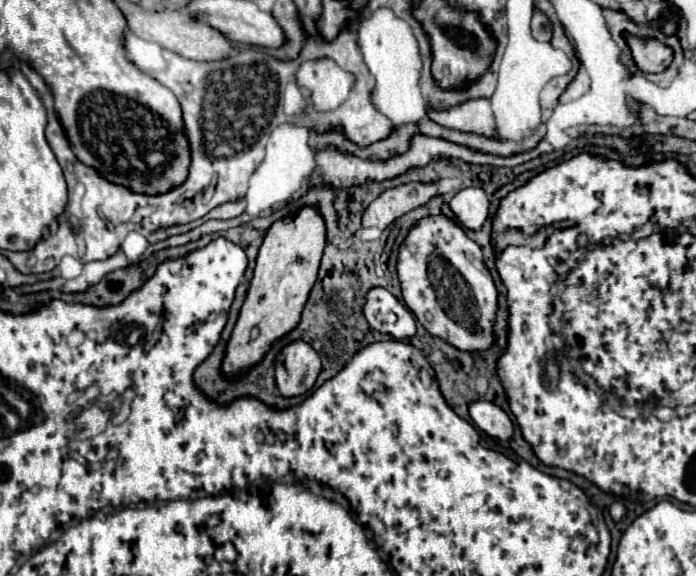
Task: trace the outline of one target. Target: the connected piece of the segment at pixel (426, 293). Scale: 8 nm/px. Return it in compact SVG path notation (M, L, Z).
M444 215L424 217L422 221L418 221L410 229L404 245L400 247L398 277L406 307L414 313L414 317L424 325L430 335L440 337L442 341L466 353L486 353L496 343L494 321L498 311L498 289L488 267L484 265L480 247L470 237L466 237L460 225Z

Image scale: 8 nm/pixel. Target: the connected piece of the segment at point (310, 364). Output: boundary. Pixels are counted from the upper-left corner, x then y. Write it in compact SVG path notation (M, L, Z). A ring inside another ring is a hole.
M304 341L286 345L276 357L276 387L282 397L308 393L320 375L320 357Z

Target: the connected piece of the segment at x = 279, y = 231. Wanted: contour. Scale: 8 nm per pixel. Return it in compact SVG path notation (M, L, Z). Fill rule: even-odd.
M312 207L300 209L290 223L276 221L268 229L258 253L246 301L222 361L222 373L226 373L226 377L238 377L238 373L246 373L246 369L258 365L272 349L272 345L298 325L300 313L308 301L308 293L316 281L324 247L326 227L320 213Z

